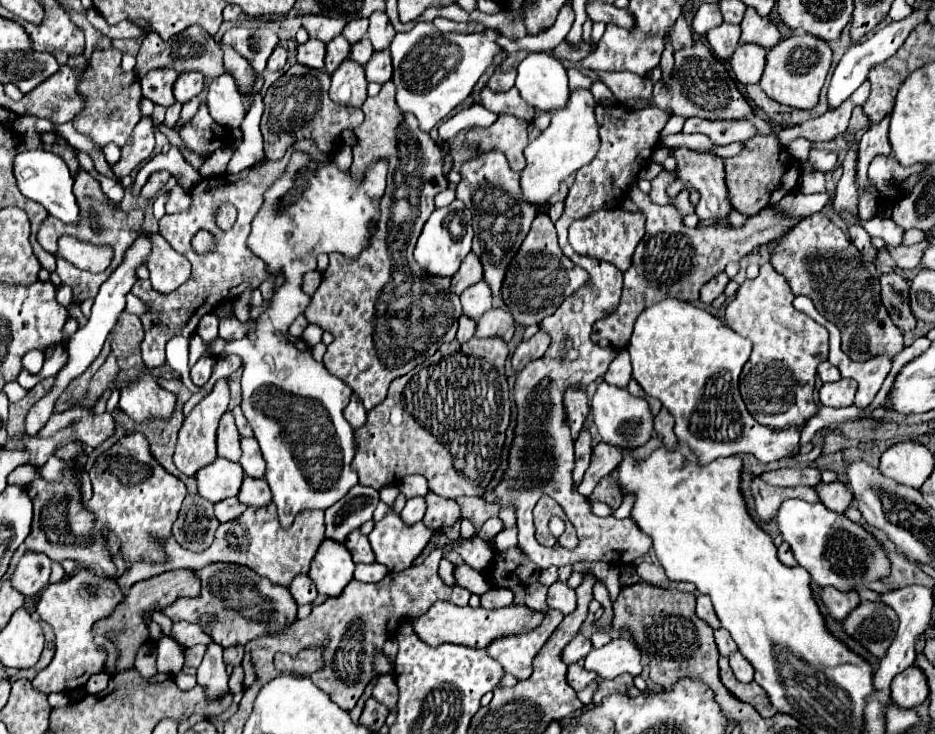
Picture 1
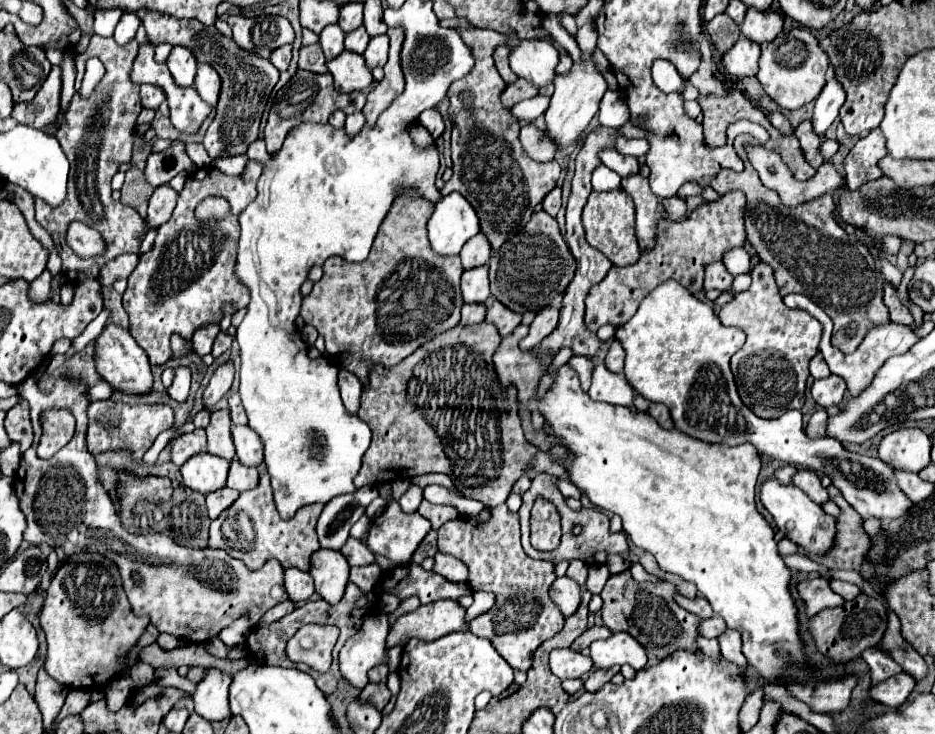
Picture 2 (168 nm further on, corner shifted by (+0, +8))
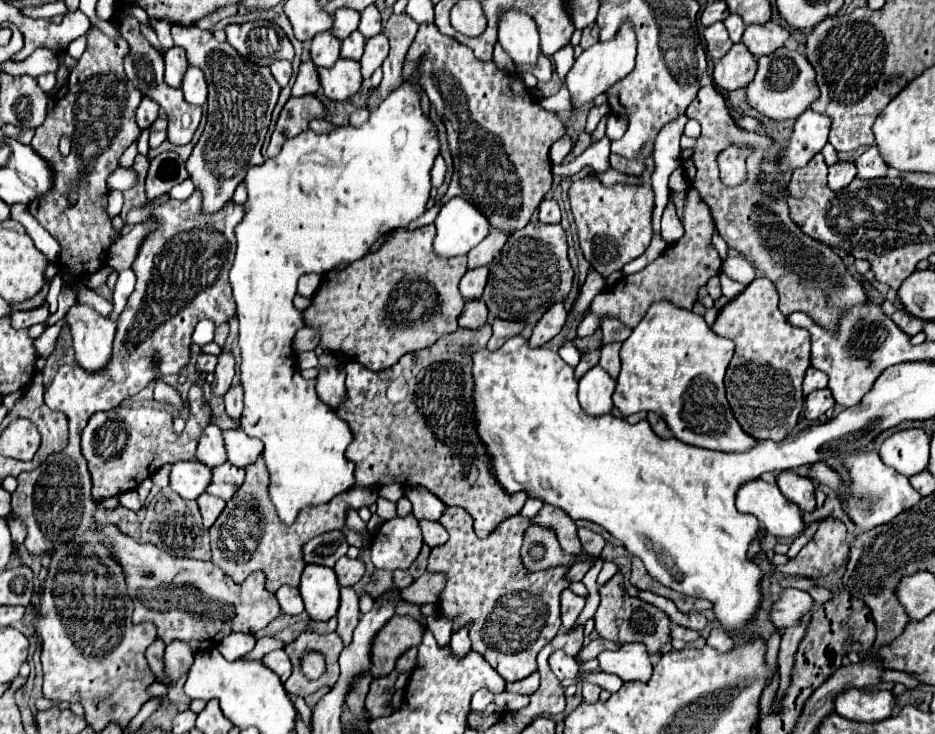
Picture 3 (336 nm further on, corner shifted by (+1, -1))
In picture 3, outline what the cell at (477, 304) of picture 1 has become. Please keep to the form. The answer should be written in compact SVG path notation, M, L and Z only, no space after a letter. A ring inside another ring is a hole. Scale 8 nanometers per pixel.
M479 266L479 268L465 272L465 276L459 282L459 290L465 300L481 298L485 282L487 282L487 266Z

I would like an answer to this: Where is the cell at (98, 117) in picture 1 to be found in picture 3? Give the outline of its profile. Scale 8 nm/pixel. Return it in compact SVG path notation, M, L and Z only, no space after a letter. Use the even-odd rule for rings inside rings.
M91 26L87 32L87 48L81 54L77 66L71 70L65 92L61 98L55 100L55 106L47 110L47 120L45 124L41 124L35 130L35 136L31 140L33 150L37 150L37 154L41 154L47 162L53 162L53 190L49 190L49 194L43 194L41 198L35 198L29 204L29 212L37 218L37 222L61 244L61 258L59 258L59 266L71 270L75 276L79 276L81 280L89 278L93 272L97 272L107 258L107 250L113 244L113 226L111 220L105 212L107 206L107 176L119 168L119 158L125 152L125 148L129 148L133 144L133 140L139 138L141 130L135 124L135 110L143 98L143 94L127 80L125 72L123 72L123 58L129 54L129 46L123 38L109 38L105 36L99 28ZM61 136L69 136L71 140L71 154L67 158L63 158L59 154L59 138ZM71 180L77 180L79 184L79 202L75 206L67 204L67 194L71 188Z

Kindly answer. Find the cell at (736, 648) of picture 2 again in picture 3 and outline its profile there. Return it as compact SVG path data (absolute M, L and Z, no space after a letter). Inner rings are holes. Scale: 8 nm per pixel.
M713 628L707 638L707 644L719 652L729 652L733 648L733 638L723 628Z

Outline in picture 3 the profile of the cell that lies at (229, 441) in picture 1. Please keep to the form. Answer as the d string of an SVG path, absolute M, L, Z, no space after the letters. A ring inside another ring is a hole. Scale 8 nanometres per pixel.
M209 424L201 432L199 442L197 442L195 460L209 466L209 468L215 468L227 460L227 454L223 448L223 438L221 438L221 428L217 428L215 424Z

